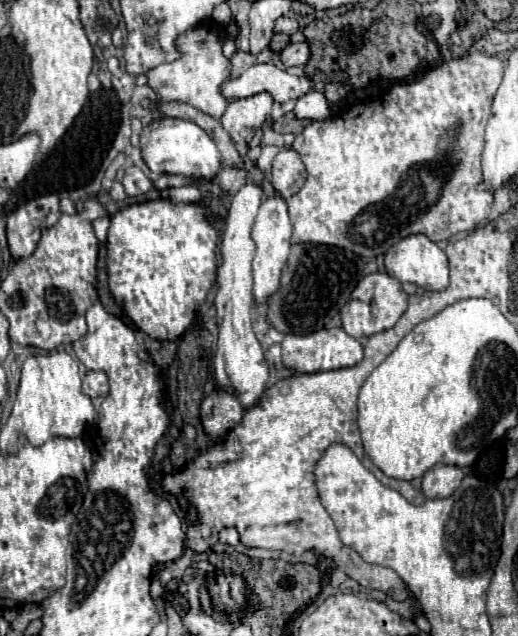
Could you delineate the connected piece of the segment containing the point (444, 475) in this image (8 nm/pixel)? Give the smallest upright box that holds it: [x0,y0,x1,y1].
[422,464,464,498]

